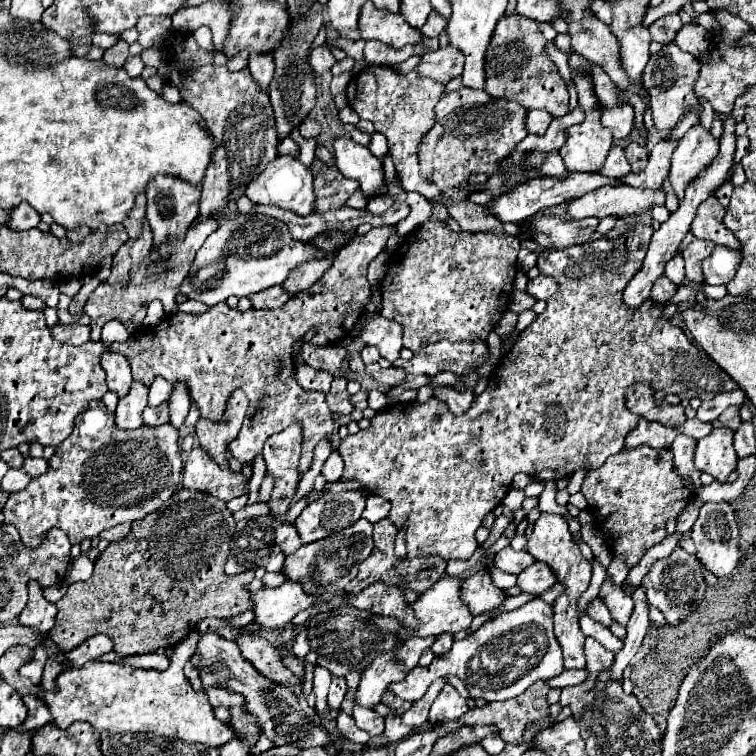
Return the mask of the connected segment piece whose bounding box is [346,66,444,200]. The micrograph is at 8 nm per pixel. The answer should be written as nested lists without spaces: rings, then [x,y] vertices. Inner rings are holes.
[[[366,66],[362,72],[352,76],[346,90],[348,102],[358,112],[358,116],[368,118],[378,132],[388,134],[388,150],[396,164],[402,188],[420,192],[428,200],[434,200],[440,190],[420,176],[418,144],[422,136],[434,126],[434,106],[442,92],[444,84],[428,82],[428,78],[420,78],[416,72],[402,76],[390,66]]]

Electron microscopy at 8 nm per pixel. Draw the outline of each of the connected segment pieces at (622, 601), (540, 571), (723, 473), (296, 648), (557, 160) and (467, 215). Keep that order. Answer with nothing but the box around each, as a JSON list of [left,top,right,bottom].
[[600,580,632,626],[518,562,556,594],[694,428,738,482],[292,630,310,660],[538,152,568,176],[448,204,507,234]]

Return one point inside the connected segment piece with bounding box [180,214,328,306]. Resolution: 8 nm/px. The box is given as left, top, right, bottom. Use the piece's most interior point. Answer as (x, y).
(250, 253)

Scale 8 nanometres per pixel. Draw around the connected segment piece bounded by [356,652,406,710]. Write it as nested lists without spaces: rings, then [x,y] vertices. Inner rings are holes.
[[[394,652],[382,654],[362,672],[362,680],[356,690],[356,704],[372,710],[376,704],[380,704],[380,698],[386,692],[388,682],[402,680],[404,674],[406,670],[400,662],[396,662]]]

